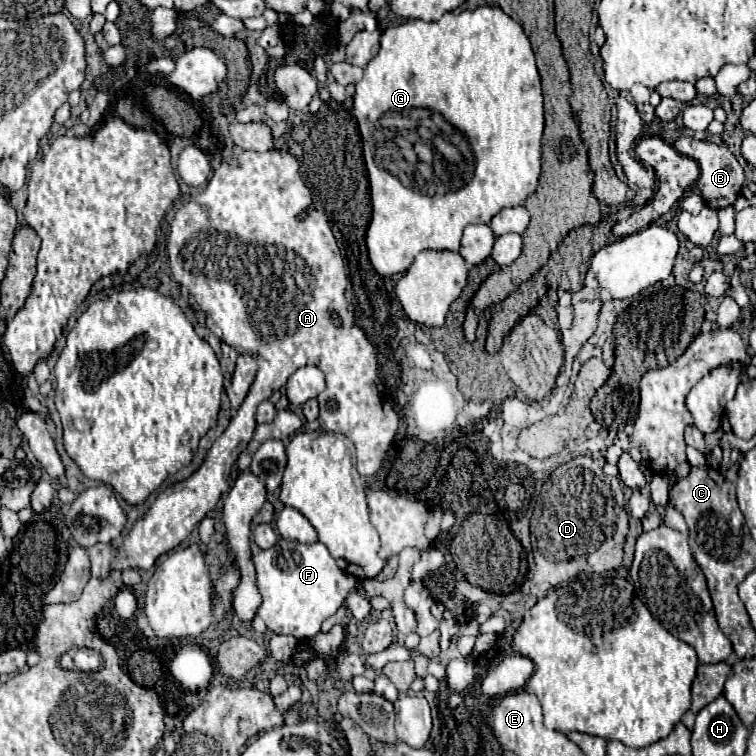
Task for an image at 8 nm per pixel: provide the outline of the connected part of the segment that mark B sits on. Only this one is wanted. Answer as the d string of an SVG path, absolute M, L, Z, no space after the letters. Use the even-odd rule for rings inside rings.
M680 135L674 141L674 147L678 153L688 155L694 161L698 161L698 165L700 165L700 193L702 193L702 199L706 201L708 207L722 209L722 207L732 205L738 199L738 193L744 185L744 169L740 167L740 163L736 161L736 157L732 155L732 151L728 147L716 145L710 141L700 141L690 135Z

